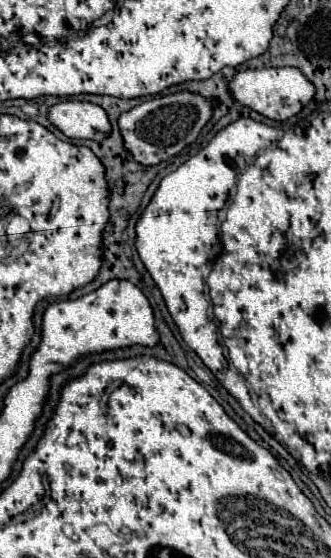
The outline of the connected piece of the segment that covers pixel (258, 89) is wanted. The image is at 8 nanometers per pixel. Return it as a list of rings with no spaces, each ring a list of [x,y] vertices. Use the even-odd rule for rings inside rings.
[[[260,68],[260,70],[244,70],[238,72],[230,84],[228,92],[234,102],[246,106],[270,120],[288,120],[290,116],[298,114],[304,104],[310,102],[314,96],[314,86],[304,78],[298,68]]]

